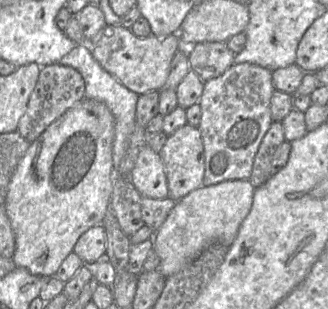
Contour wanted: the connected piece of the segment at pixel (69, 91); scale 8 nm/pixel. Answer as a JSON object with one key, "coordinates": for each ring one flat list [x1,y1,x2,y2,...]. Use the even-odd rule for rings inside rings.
{"coordinates":[[61,64,44,66,29,97,27,109,19,120,17,132,31,144,50,124,83,99,85,99,85,82,76,69]]}

